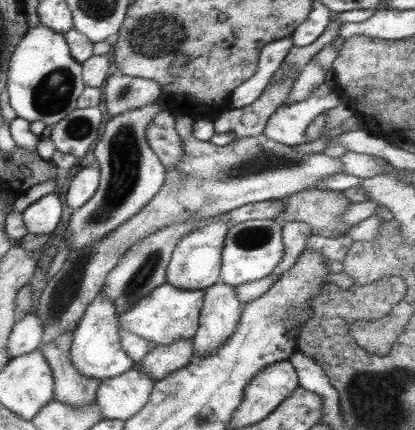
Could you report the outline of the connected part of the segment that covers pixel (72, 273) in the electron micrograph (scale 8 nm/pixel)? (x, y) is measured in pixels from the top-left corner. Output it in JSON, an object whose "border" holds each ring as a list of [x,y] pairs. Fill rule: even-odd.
{"border":[[[185,115],[175,116],[174,128],[181,142],[182,154],[174,170],[166,171],[161,189],[135,215],[108,234],[78,250],[69,251],[60,270],[47,281],[37,306],[31,312],[43,325],[43,336],[37,349],[57,339],[57,335],[73,333],[85,308],[101,293],[104,279],[118,259],[127,253],[131,245],[160,227],[188,221],[188,217],[201,221],[247,204],[272,202],[298,191],[315,189],[318,181],[339,173],[342,167],[339,158],[323,152],[298,154],[292,146],[277,143],[265,137],[264,133],[231,140],[223,147],[199,141],[192,136],[193,122]]]}

